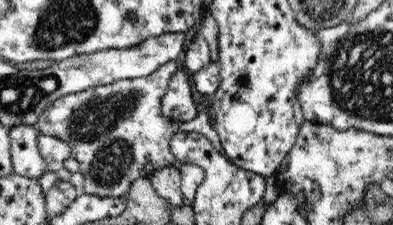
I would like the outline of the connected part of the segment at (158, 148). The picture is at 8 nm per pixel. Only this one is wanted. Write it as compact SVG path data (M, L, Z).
M169 61L152 75L121 79L111 85L69 93L44 109L36 127L41 134L60 137L73 150L72 157L81 164L80 172L85 177L86 194L121 197L128 193L136 179L147 178L161 168L175 166L181 172L184 205L192 205L196 189L206 177L206 170L194 164L182 165L171 152L172 137L181 132L197 132L205 134L218 153L224 154L225 149L216 130L215 119L208 113L208 107L213 107L213 97L191 121L173 121L163 115L162 99L176 71L176 61Z

